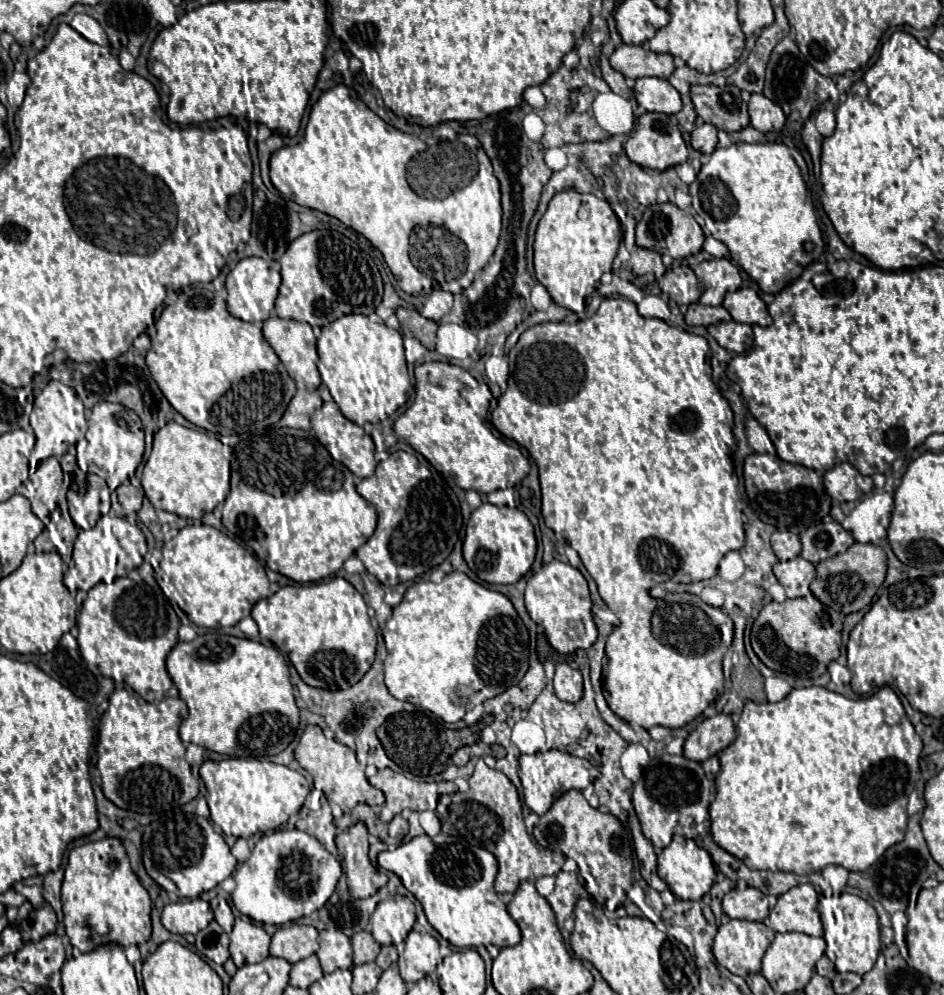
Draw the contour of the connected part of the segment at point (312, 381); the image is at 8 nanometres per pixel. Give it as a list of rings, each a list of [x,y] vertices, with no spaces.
[[[270,317],[264,321],[264,337],[272,345],[272,349],[280,357],[280,361],[284,363],[288,375],[296,383],[304,383],[306,391],[316,391],[320,387],[322,379],[316,366],[318,361],[317,337],[308,323]]]

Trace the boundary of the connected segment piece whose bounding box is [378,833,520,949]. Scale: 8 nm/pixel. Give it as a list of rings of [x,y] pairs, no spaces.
[[[452,835],[414,837],[412,841],[378,855],[380,867],[396,873],[404,887],[422,903],[428,923],[454,947],[512,947],[520,941],[520,929],[494,891],[498,873],[496,857]]]

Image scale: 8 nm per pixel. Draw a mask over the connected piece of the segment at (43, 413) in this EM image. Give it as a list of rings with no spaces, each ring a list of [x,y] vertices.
[[[50,381],[42,393],[34,399],[33,412],[30,415],[30,425],[34,431],[36,442],[30,453],[30,465],[38,465],[40,461],[48,457],[60,457],[68,451],[70,445],[84,436],[86,429],[86,417],[84,417],[84,405],[76,391],[60,381]]]

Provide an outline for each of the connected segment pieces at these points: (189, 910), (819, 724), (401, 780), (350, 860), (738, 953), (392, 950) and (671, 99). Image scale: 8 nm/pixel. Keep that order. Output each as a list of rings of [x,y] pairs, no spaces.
[[[196,897],[194,901],[176,901],[168,903],[162,911],[162,925],[170,933],[196,935],[200,929],[204,929],[214,919],[212,909],[208,901]]]
[[[804,687],[804,689],[794,689],[790,695],[786,695],[778,703],[754,703],[748,701],[744,705],[744,711],[740,715],[740,721],[736,723],[738,737],[736,741],[724,749],[720,757],[720,773],[714,780],[716,795],[714,801],[710,803],[708,811],[712,817],[712,837],[714,841],[728,851],[730,855],[738,857],[744,861],[750,869],[766,869],[766,871],[784,871],[784,873],[796,873],[796,875],[808,875],[822,871],[826,865],[842,865],[848,871],[866,871],[882,853],[892,847],[894,843],[904,839],[906,833],[906,805],[908,805],[908,795],[914,789],[916,775],[920,771],[920,751],[922,751],[922,741],[916,735],[912,723],[906,717],[906,711],[894,693],[892,687],[881,687],[878,693],[873,693],[864,698],[851,699],[828,691],[824,687]]]
[[[356,753],[356,756],[368,781],[370,781],[374,787],[378,787],[380,791],[384,791],[384,795],[386,795],[386,803],[384,803],[384,807],[382,807],[382,811],[380,811],[380,819],[382,819],[384,823],[390,823],[392,817],[398,815],[398,813],[402,813],[402,809],[406,809],[406,807],[412,809],[412,811],[435,811],[438,799],[441,795],[452,794],[458,790],[453,782],[435,782],[429,777],[416,777],[416,775],[412,775],[401,768],[400,771],[394,771],[394,769],[378,769],[374,763],[368,763],[368,765],[366,765],[364,761],[360,761],[358,753]]]
[[[356,823],[348,831],[342,831],[335,843],[354,899],[370,897],[387,884],[387,876],[368,859],[368,829],[364,823]]]
[[[732,919],[720,925],[712,953],[716,963],[726,967],[730,973],[746,977],[758,973],[762,967],[762,957],[774,939],[774,931],[764,923]]]
[[[388,945],[388,947],[382,947],[382,953],[376,957],[376,963],[378,963],[378,967],[388,969],[396,959],[398,959],[396,947],[394,945]]]
[[[658,77],[636,79],[634,97],[638,105],[650,113],[674,115],[682,109],[682,99],[678,91],[666,79],[658,79]]]

